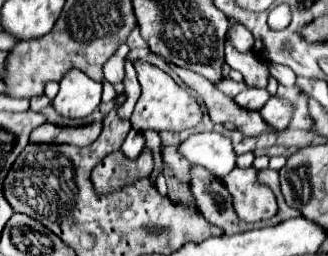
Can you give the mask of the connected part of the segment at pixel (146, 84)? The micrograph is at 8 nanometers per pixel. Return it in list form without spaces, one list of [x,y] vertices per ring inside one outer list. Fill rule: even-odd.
[[[135,64],[139,82],[141,82],[141,98],[133,110],[131,126],[137,132],[143,130],[185,130],[193,128],[201,122],[201,108],[199,104],[163,70],[151,66],[151,64]]]

